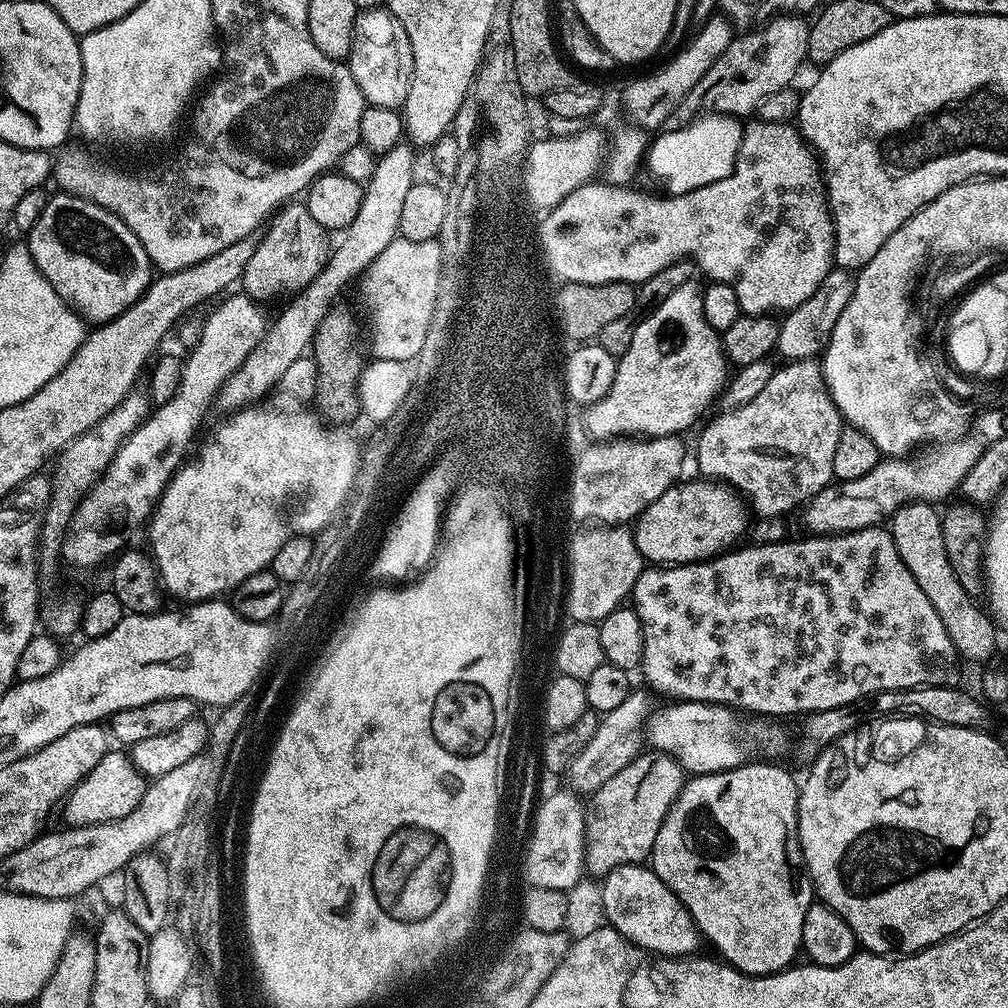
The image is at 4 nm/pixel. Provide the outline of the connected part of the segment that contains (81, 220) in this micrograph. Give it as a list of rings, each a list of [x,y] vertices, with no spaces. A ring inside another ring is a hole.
[[[67,194],[49,195],[45,209],[26,233],[38,270],[77,316],[99,326],[121,316],[154,279],[154,265],[138,238],[112,212]]]

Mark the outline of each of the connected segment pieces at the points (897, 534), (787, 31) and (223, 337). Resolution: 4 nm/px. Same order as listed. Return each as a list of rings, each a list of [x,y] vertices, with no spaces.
[[[917,502],[903,504],[898,511],[893,512],[890,517],[890,531],[894,546],[898,546],[898,554],[902,554],[906,570],[910,570],[918,586],[922,586],[922,594],[930,598],[930,606],[938,610],[947,643],[951,647],[953,644],[968,660],[988,660],[996,652],[997,625],[983,607],[980,609],[975,604],[974,596],[963,588],[958,575],[954,574],[943,545],[941,513],[932,508],[935,507],[931,503]]]
[[[777,14],[761,24],[764,25],[757,32],[737,35],[728,43],[714,66],[702,74],[698,86],[694,86],[672,111],[672,128],[691,123],[701,110],[737,118],[751,117],[766,94],[774,94],[774,90],[782,90],[793,83],[796,71],[808,60],[809,21],[800,14]]]
[[[243,294],[231,296],[224,298],[229,300],[221,299],[221,304],[209,314],[192,353],[183,361],[184,370],[174,398],[159,405],[128,435],[104,475],[81,497],[70,521],[73,531],[90,534],[108,525],[112,512],[123,512],[138,524],[147,523],[168,481],[181,467],[184,451],[208,407],[217,399],[221,386],[246,362],[250,350],[264,337],[266,320],[256,313],[257,301]]]

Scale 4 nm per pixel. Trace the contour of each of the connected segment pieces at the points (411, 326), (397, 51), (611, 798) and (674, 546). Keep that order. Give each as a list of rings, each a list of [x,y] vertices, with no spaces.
[[[397,238],[390,242],[390,246],[386,246],[386,250],[382,250],[382,254],[378,254],[378,258],[374,258],[364,275],[359,277],[360,292],[364,295],[364,320],[368,323],[368,348],[372,351],[370,354],[372,360],[403,360],[405,362],[415,361],[416,355],[422,349],[422,342],[426,339],[427,328],[430,326],[432,319],[432,307],[435,304],[435,290],[438,286],[440,272],[440,248],[436,240],[427,240],[426,242],[410,242],[403,238]]]
[[[387,7],[369,8],[357,15],[346,63],[371,107],[403,109],[406,94],[410,94],[414,54],[402,22]]]
[[[645,751],[634,757],[629,764],[622,766],[610,782],[602,782],[597,792],[591,793],[584,813],[584,865],[597,878],[603,878],[623,864],[644,864],[652,855],[654,838],[658,838],[658,830],[670,810],[670,806],[678,798],[684,788],[686,773],[678,761],[664,752]]]
[[[712,478],[677,482],[644,511],[634,524],[636,548],[656,566],[694,564],[711,560],[745,539],[750,528],[750,508],[735,488]]]

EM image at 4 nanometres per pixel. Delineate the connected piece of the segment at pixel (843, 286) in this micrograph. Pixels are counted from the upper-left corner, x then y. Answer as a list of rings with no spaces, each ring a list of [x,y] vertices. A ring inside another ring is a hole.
[[[851,271],[828,272],[826,278],[822,278],[818,290],[814,290],[814,294],[810,294],[810,298],[806,298],[806,302],[791,309],[785,315],[788,316],[785,320],[783,318],[779,321],[780,333],[775,351],[779,354],[781,352],[785,356],[783,359],[788,362],[819,357],[828,347],[828,340],[832,337],[834,326],[838,322],[842,310],[846,310],[846,302],[850,302],[853,283],[854,276]]]

